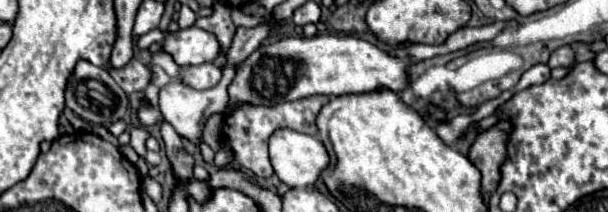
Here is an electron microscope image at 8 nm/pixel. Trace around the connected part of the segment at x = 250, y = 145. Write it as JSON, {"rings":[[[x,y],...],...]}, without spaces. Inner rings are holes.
{"rings":[[[310,96],[310,98],[302,98],[302,100],[294,100],[290,104],[278,104],[278,108],[266,108],[266,106],[238,106],[236,112],[232,112],[232,116],[224,118],[224,146],[230,146],[236,154],[234,162],[242,168],[252,170],[258,178],[268,178],[274,174],[270,160],[268,160],[268,138],[274,130],[278,128],[292,128],[296,132],[304,132],[304,134],[316,134],[316,124],[314,118],[320,112],[320,108],[328,102],[326,96]]]}

